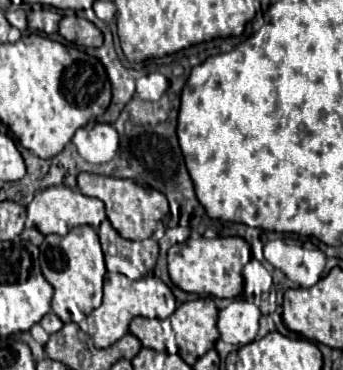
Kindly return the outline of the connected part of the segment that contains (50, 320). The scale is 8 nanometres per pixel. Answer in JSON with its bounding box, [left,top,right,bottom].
[41,311,63,333]

